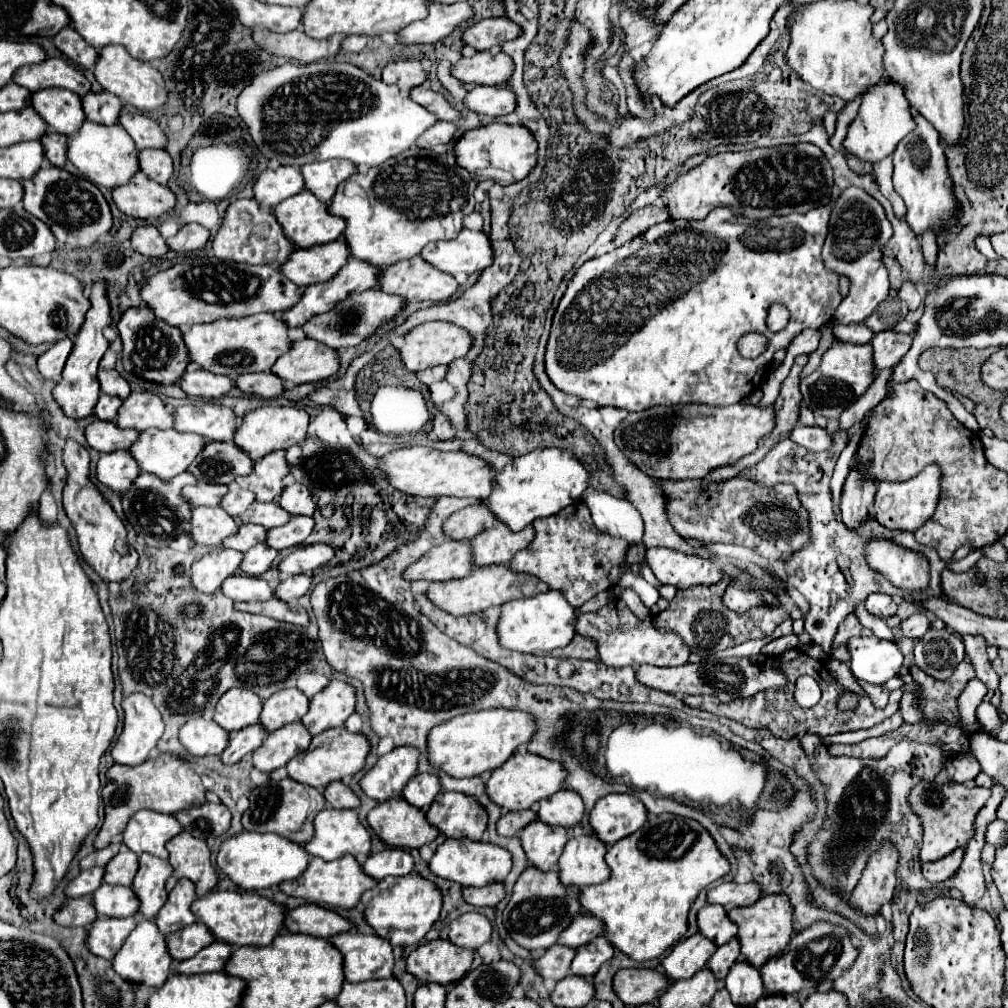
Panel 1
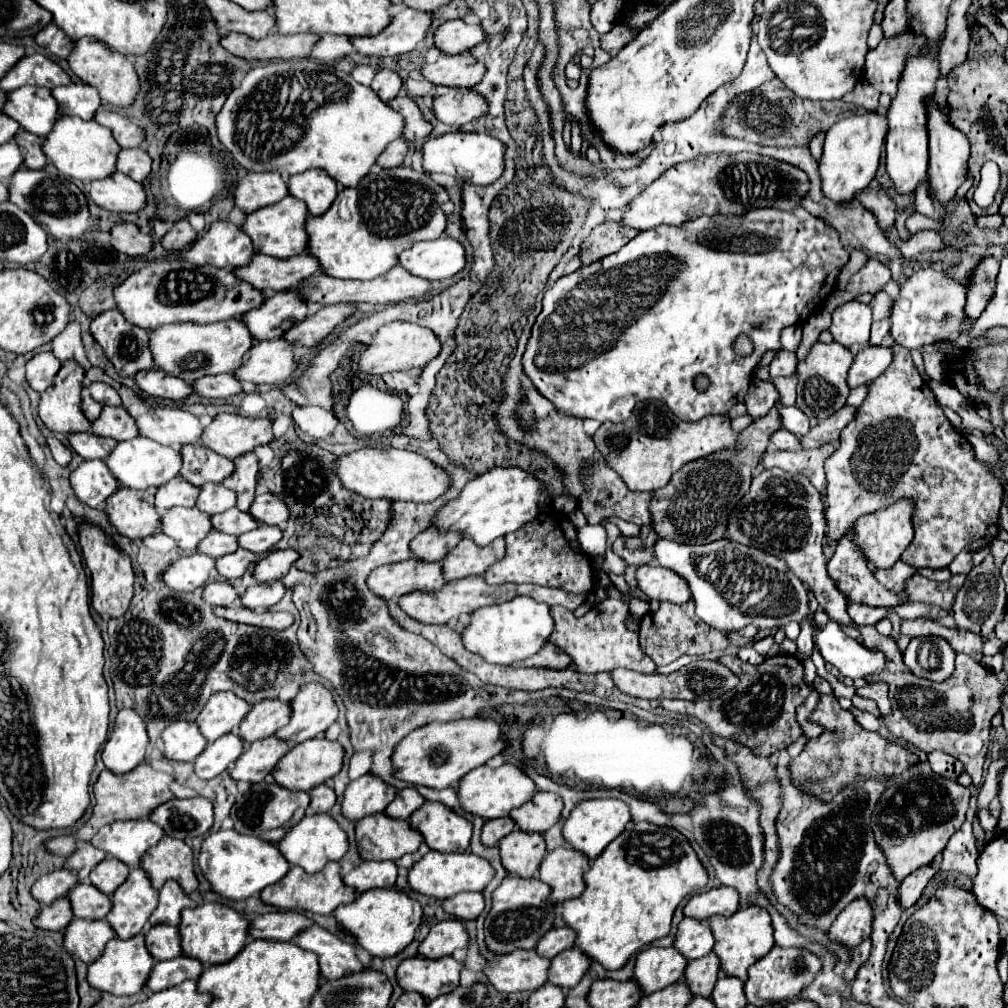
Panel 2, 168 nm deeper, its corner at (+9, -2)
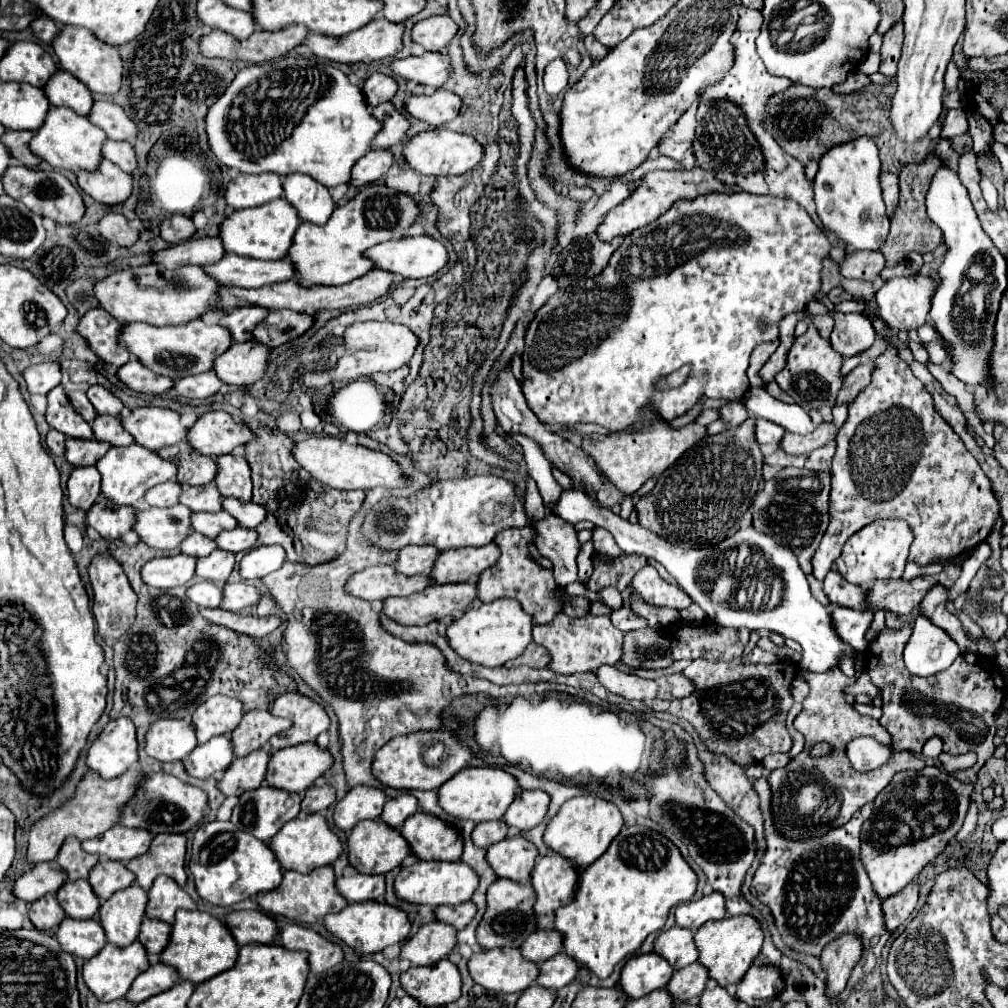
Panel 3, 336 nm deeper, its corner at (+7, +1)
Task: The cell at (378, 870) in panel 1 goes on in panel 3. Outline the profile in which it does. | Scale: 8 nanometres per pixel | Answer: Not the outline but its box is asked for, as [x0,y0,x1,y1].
[336,871,386,903]

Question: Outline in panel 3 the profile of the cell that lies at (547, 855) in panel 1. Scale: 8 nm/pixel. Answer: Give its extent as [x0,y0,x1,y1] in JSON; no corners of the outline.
[486,835,538,883]

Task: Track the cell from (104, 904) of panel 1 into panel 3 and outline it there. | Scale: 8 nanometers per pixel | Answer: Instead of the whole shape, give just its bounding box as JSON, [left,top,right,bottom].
[56,879,100,919]

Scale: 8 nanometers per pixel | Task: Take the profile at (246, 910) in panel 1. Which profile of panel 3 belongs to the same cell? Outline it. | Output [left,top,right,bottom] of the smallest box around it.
[160,909,238,985]

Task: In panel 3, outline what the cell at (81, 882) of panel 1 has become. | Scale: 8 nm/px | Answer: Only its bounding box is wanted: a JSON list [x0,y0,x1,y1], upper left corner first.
[14,863,66,903]

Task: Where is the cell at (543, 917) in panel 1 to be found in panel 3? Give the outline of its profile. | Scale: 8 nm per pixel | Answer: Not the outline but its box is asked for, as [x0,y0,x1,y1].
[478,879,536,949]

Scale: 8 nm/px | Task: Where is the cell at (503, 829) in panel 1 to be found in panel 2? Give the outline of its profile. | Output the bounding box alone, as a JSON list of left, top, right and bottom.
[480,818,514,846]

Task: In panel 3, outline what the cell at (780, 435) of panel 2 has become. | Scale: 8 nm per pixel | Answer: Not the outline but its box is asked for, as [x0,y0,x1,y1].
[756,419,784,445]

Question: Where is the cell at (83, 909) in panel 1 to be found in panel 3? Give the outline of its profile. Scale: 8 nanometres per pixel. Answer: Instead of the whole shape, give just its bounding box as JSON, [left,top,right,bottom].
[30,895,66,931]

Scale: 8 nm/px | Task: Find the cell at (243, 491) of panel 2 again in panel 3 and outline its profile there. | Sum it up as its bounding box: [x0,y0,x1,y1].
[214,455,252,501]

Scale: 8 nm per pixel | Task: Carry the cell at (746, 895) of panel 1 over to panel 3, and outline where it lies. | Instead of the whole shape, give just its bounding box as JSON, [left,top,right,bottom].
[676,891,726,931]

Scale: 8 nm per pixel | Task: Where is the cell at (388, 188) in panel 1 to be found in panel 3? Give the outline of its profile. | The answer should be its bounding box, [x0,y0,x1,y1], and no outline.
[288,183,420,285]

